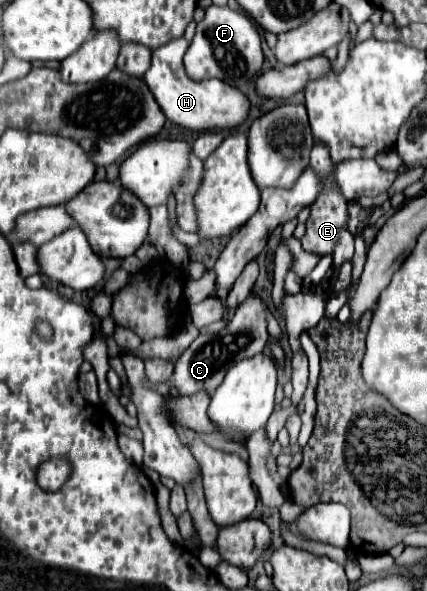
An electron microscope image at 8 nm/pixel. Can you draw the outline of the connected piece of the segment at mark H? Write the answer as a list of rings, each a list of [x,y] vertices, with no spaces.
[[[178,37],[160,49],[152,51],[152,65],[142,77],[148,89],[152,91],[156,103],[164,111],[164,115],[182,125],[190,131],[212,131],[212,129],[230,129],[246,121],[250,103],[248,99],[232,85],[220,81],[220,79],[204,79],[194,81],[188,77],[182,57],[188,49],[188,41],[184,37]]]

